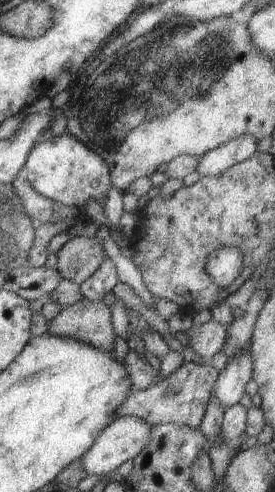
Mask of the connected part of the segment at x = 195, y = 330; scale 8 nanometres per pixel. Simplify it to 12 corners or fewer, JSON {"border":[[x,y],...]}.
{"border":[[210,320],[190,326],[187,347],[211,358],[225,350],[230,339],[228,324]]}

